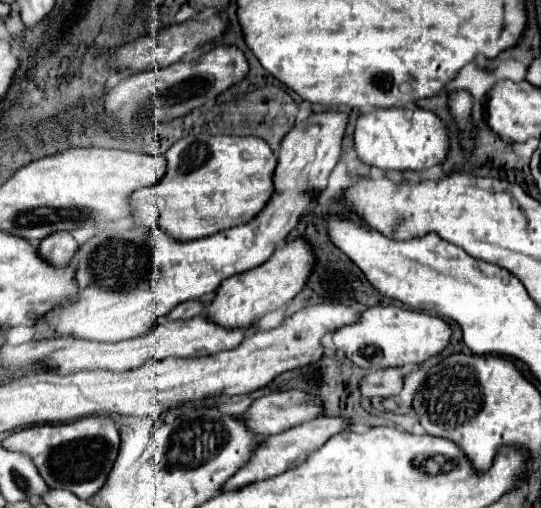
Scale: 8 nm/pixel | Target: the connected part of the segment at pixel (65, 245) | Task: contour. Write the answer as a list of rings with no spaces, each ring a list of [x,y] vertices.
[[[59,231],[53,233],[49,237],[45,237],[39,243],[39,255],[41,259],[45,259],[47,263],[53,263],[55,267],[67,267],[69,261],[75,257],[79,243],[71,237],[71,233],[67,231]]]

